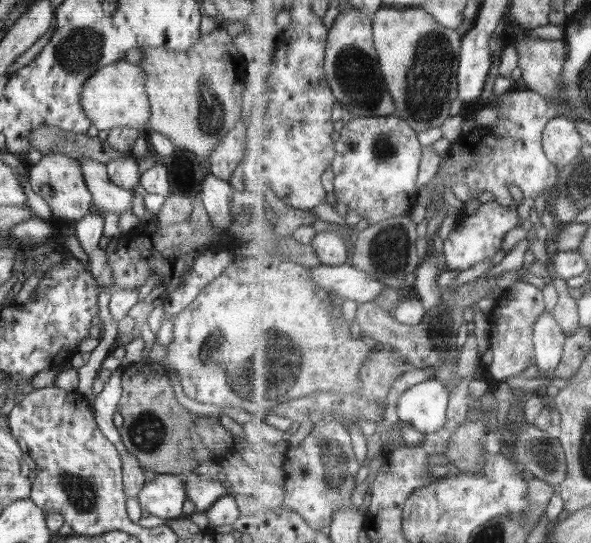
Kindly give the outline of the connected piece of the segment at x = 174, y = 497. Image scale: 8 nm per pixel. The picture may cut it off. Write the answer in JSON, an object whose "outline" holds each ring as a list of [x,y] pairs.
{"outline":[[[158,474],[153,481],[145,483],[140,489],[138,502],[142,510],[146,510],[153,516],[162,518],[166,521],[174,518],[183,517],[183,505],[187,500],[187,493],[184,492],[184,475]]]}

